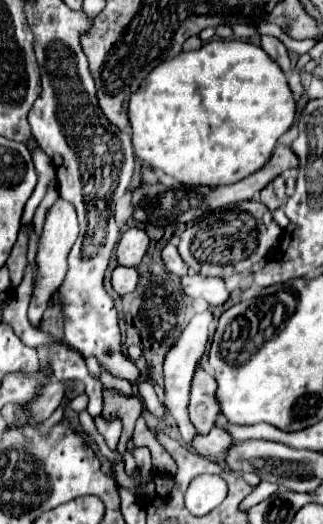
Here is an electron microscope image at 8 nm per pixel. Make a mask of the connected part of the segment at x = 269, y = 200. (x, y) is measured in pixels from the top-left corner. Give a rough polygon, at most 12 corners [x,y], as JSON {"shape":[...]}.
{"shape":[[274,178],[260,202],[274,212],[286,202],[284,178]]}

